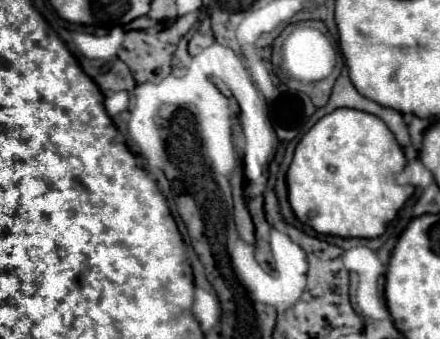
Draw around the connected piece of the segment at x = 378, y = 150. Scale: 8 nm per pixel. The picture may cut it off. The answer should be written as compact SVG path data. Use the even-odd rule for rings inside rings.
M338 108L320 118L294 150L292 164L286 172L290 208L316 234L378 238L414 194L410 184L402 186L396 182L404 166L406 158L400 144L378 116Z

